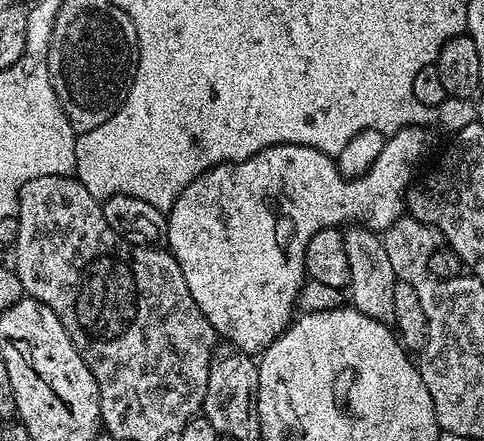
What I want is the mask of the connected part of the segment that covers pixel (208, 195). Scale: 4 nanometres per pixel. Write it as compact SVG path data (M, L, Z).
M414 126L412 128L400 128L399 131L392 133L392 135L386 139L383 150L379 154L379 158L375 158L375 162L371 162L371 170L367 170L361 176L348 177L343 175L338 170L337 162L334 157L327 156L325 152L315 150L311 146L299 146L298 144L276 144L270 148L264 148L262 152L255 154L246 160L234 160L231 164L220 164L214 168L208 168L202 176L195 178L195 182L191 182L187 186L187 190L183 190L183 194L179 194L179 198L173 203L173 207L170 208L167 213L169 217L169 242L167 248L168 251L172 252L175 262L179 262L179 270L183 270L183 278L187 282L187 290L191 290L191 298L195 298L195 302L199 306L199 310L203 310L203 314L207 318L207 322L211 322L211 326L217 331L217 335L222 341L231 343L239 350L243 350L244 352L248 352L250 354L260 354L264 352L267 346L271 346L271 342L275 342L275 338L279 338L282 334L284 334L285 329L289 327L291 321L294 319L295 309L297 307L297 295L299 294L302 284L304 284L307 279L305 275L305 255L307 254L307 242L311 242L311 238L315 238L315 234L319 234L319 230L323 230L324 228L341 228L342 226L364 226L374 230L384 230L391 227L393 223L395 223L395 221L402 216L402 214L406 211L405 194L408 192L410 184L414 183L415 180L413 171L416 170L417 164L424 162L425 155L427 155L429 152L429 136L425 132L428 131L426 131L424 127Z

